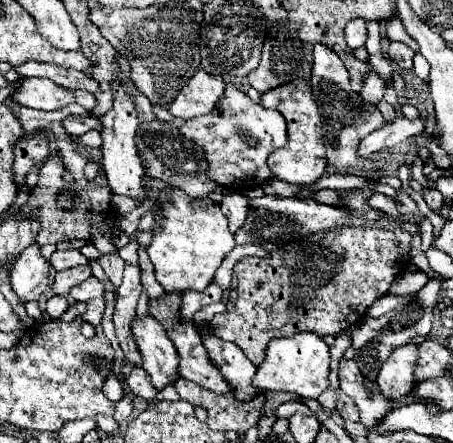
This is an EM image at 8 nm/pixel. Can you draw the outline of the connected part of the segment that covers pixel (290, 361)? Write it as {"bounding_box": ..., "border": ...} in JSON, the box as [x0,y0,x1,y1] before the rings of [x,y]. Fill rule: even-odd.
{"bounding_box":[253,332,329,398],"border":[[[299,332],[291,338],[275,338],[267,346],[267,356],[257,368],[253,386],[271,392],[295,392],[303,398],[319,398],[319,394],[327,388],[329,364],[329,346],[313,332]]]}

